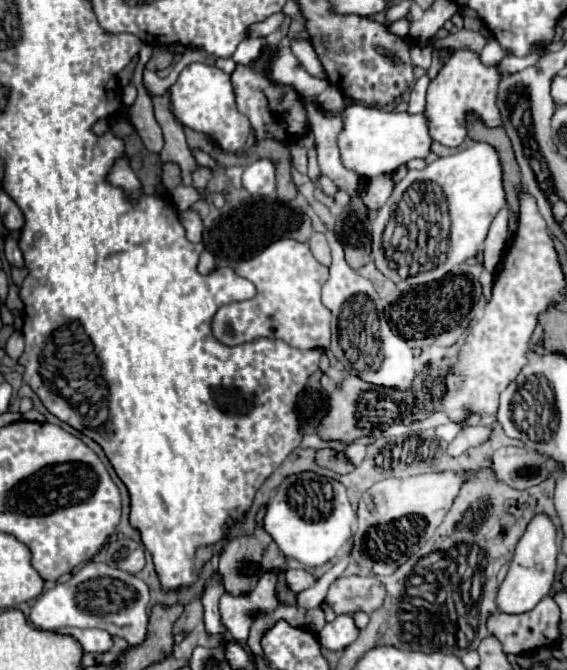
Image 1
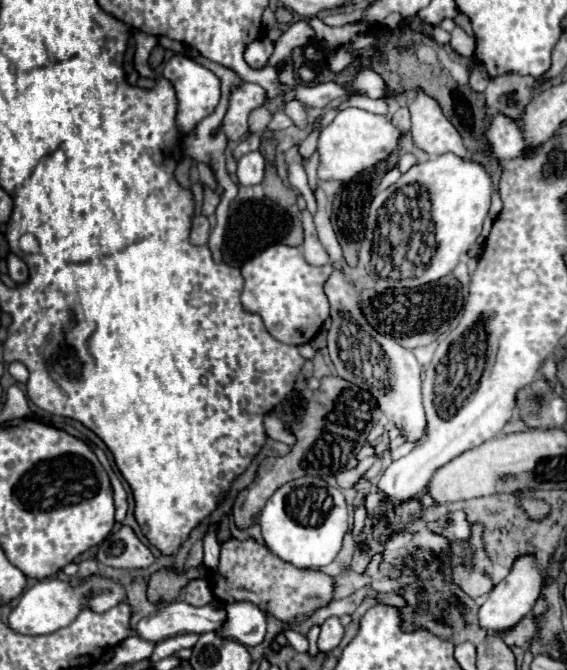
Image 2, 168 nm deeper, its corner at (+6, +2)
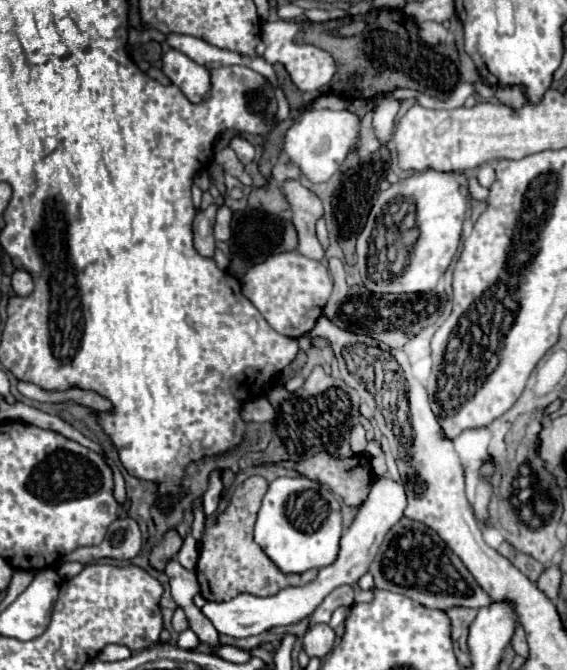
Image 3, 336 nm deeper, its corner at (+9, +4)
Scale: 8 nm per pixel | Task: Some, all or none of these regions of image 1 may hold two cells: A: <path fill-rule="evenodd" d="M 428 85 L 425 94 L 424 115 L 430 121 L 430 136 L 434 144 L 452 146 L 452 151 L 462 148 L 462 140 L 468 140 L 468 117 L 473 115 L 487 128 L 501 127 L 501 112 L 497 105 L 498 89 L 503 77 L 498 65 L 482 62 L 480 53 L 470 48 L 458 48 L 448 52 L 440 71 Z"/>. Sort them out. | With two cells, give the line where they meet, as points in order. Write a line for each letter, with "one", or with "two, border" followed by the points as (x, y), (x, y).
A: one

